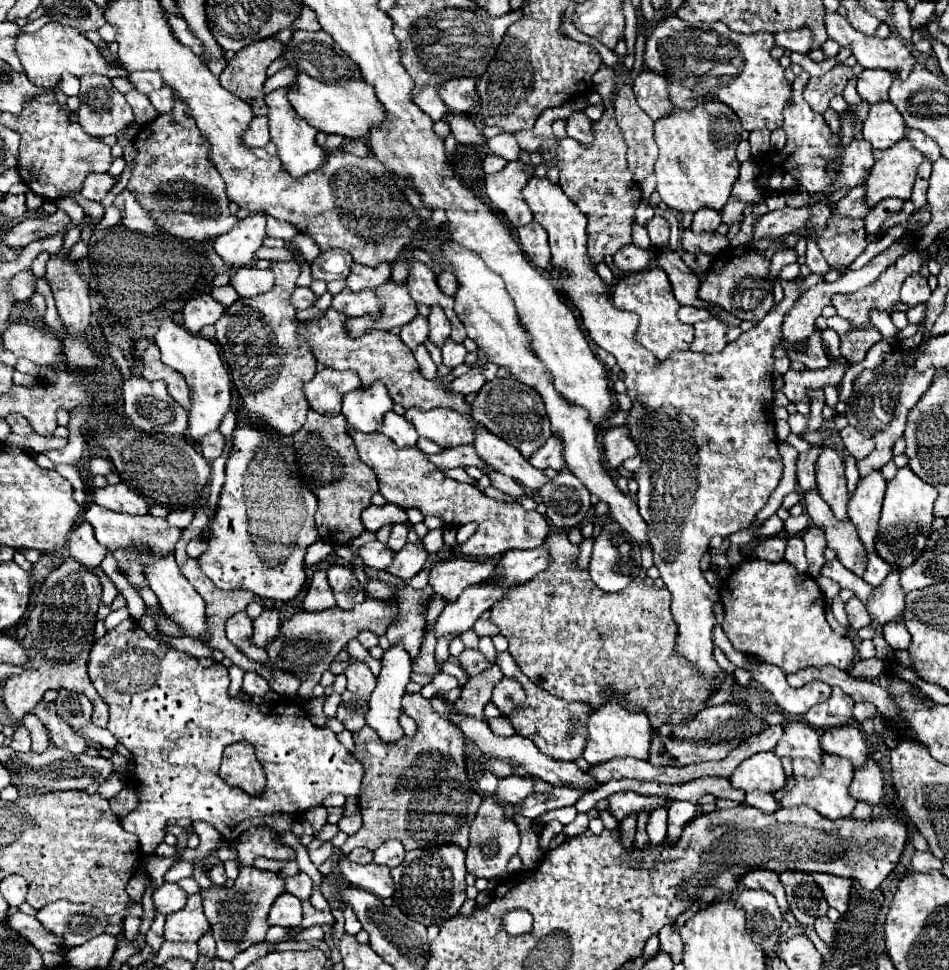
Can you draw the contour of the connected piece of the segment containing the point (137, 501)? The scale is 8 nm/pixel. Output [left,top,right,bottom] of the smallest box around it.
[93,481,149,515]

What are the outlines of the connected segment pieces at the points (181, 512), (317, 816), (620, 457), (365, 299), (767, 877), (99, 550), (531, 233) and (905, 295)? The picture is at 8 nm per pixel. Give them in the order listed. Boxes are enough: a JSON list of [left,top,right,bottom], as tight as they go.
[[167,507,195,527],[304,807,328,835],[603,425,639,469],[333,289,379,317],[741,869,789,913],[69,521,107,567],[517,221,551,267],[901,273,931,307]]

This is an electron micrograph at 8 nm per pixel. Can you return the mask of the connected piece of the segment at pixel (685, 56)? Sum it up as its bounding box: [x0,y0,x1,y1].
[643,15,791,129]

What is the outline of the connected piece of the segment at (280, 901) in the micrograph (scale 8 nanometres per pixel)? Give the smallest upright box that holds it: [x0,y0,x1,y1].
[269,893,301,927]

